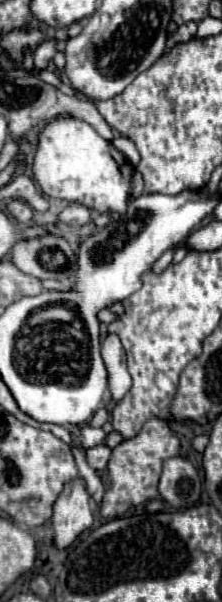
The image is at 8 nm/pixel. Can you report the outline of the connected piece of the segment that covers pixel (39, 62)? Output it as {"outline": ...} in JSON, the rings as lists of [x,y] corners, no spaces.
{"outline":[[[44,40],[36,52],[34,52],[34,68],[36,70],[44,70],[48,66],[48,62],[52,60],[52,56],[56,54],[56,48],[54,48],[54,40]]]}

